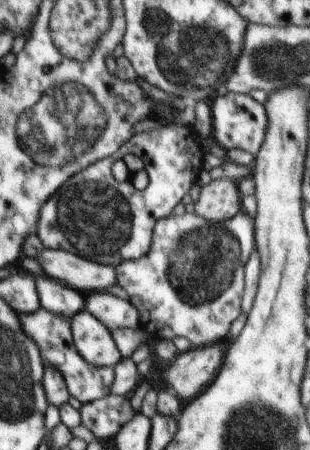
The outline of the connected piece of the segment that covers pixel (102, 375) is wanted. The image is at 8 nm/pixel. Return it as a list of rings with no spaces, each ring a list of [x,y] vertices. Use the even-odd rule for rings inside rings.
[[[42,307],[33,314],[21,314],[21,326],[29,337],[39,346],[44,354],[45,365],[53,366],[61,372],[65,380],[69,395],[82,404],[94,402],[112,394],[112,385],[115,380],[113,367],[99,367],[89,364],[77,352],[76,344],[73,344],[72,320],[65,316],[57,316]]]

